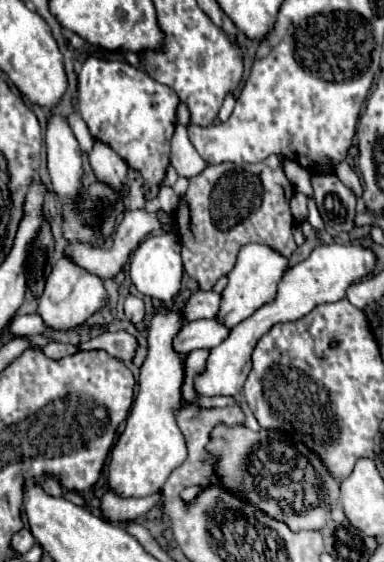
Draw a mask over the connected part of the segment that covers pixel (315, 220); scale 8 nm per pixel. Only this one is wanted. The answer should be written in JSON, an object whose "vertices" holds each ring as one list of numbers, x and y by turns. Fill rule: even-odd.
{"vertices":[[309,198,307,206,309,206,309,218,307,218,309,224,311,224,315,230,323,230,323,220,321,220,321,216,319,216,319,212,317,212,315,198]]}

